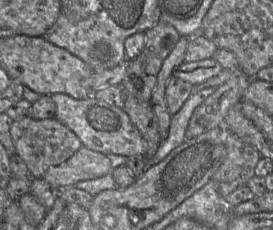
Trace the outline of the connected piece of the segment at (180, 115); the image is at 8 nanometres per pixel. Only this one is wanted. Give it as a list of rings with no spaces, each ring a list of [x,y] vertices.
[[[206,88],[199,93],[192,93],[183,107],[171,118],[168,136],[163,139],[155,153],[148,160],[148,165],[162,161],[172,150],[186,141],[186,130],[194,111],[209,97],[217,88]]]

